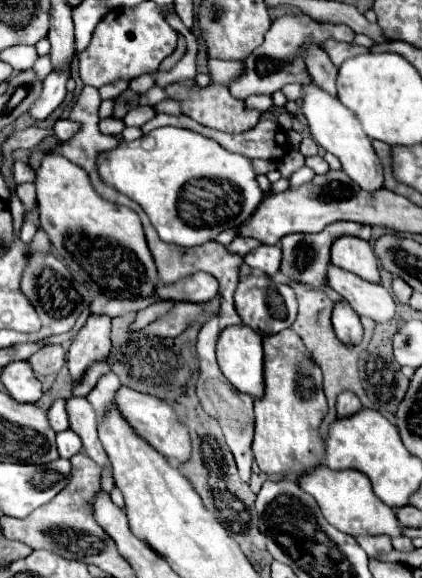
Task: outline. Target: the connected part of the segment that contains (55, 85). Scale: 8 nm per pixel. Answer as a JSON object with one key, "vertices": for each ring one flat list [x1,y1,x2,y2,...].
{"vertices":[[53,69,49,73,49,77,43,81,43,91,37,99,37,103,33,103,33,107,29,109,29,113,35,117,35,121,43,121,45,117,49,117,65,99,65,85,71,79,71,71,67,69]]}

